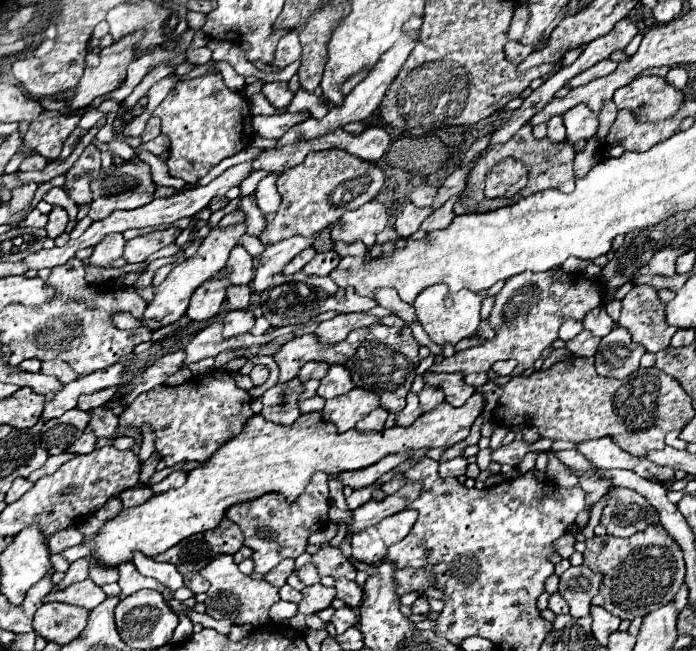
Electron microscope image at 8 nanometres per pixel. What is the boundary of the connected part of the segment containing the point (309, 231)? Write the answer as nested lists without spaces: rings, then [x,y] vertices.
[[[346,150],[310,152],[302,164],[278,176],[276,188],[282,196],[282,204],[274,220],[260,234],[260,240],[262,244],[274,244],[294,234],[312,236],[324,228],[324,216],[342,216],[344,212],[358,210],[380,192],[382,184],[384,174],[376,164],[358,160],[358,156]]]

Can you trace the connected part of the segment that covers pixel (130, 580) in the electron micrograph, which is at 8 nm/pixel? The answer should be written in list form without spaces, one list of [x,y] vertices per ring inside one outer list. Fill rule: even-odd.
[[[130,562],[130,564],[120,564],[120,566],[118,566],[118,572],[120,572],[118,586],[122,588],[122,594],[124,594],[124,596],[134,594],[134,592],[138,592],[138,590],[142,590],[142,588],[152,588],[152,590],[162,592],[162,596],[164,596],[166,600],[170,600],[170,596],[166,596],[166,588],[162,588],[162,584],[158,584],[158,580],[142,576],[142,574],[134,568],[132,562]]]

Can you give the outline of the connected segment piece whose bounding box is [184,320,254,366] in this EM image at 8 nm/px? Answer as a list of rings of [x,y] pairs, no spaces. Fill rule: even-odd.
[[[222,320],[212,322],[204,330],[200,330],[192,338],[192,342],[184,348],[184,352],[186,352],[184,366],[190,366],[194,362],[200,362],[202,358],[208,358],[208,356],[214,358],[214,356],[218,356],[224,350],[250,346],[254,342],[254,336],[250,336],[250,334],[242,334],[242,336],[234,336],[230,340],[222,340],[222,332],[220,330],[222,330]]]

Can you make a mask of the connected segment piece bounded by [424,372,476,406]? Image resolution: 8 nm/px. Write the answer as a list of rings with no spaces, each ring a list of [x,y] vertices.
[[[424,372],[424,382],[434,384],[446,392],[446,402],[452,406],[462,406],[474,392],[476,386],[470,386],[464,382],[464,374],[434,374]]]

